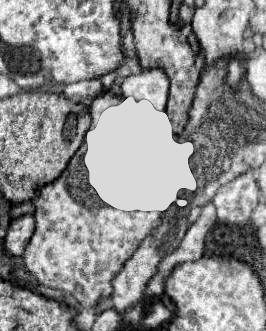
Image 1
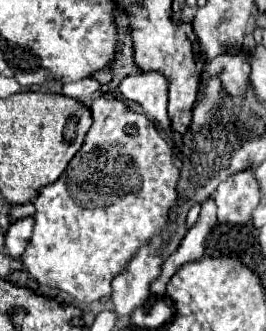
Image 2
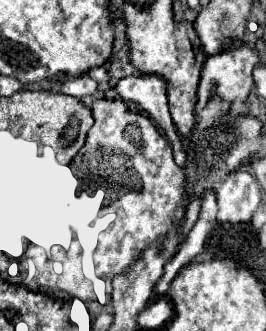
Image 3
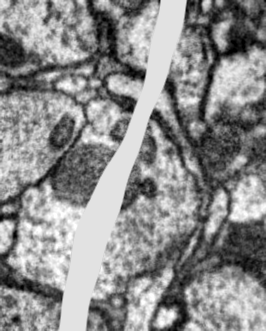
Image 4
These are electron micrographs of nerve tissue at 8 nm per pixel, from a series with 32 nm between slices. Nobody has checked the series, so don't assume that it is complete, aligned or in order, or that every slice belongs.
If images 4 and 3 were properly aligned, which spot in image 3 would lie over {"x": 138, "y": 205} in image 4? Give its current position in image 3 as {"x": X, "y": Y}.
{"x": 126, "y": 202}

